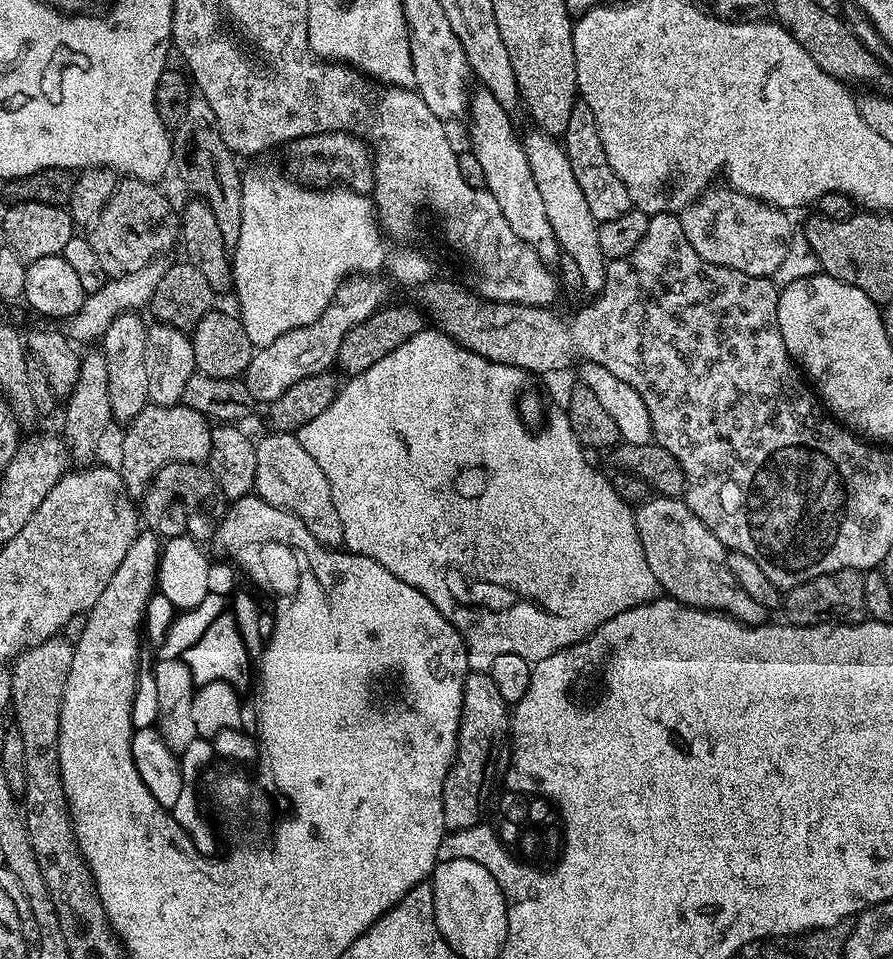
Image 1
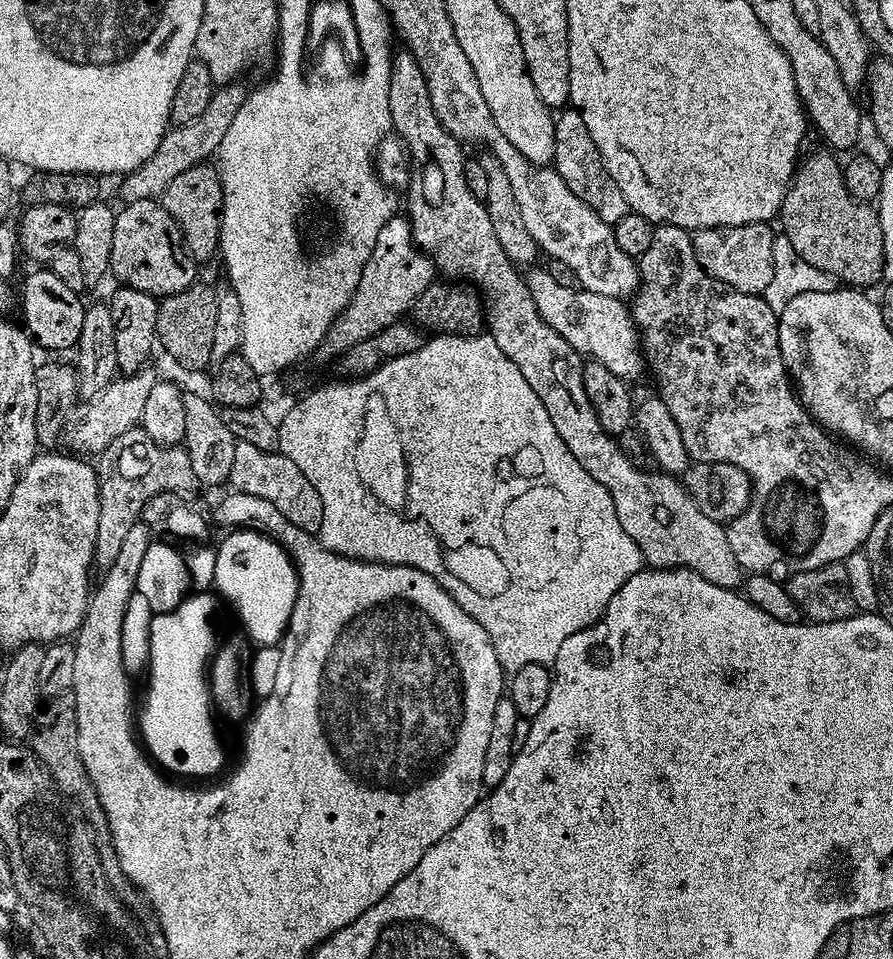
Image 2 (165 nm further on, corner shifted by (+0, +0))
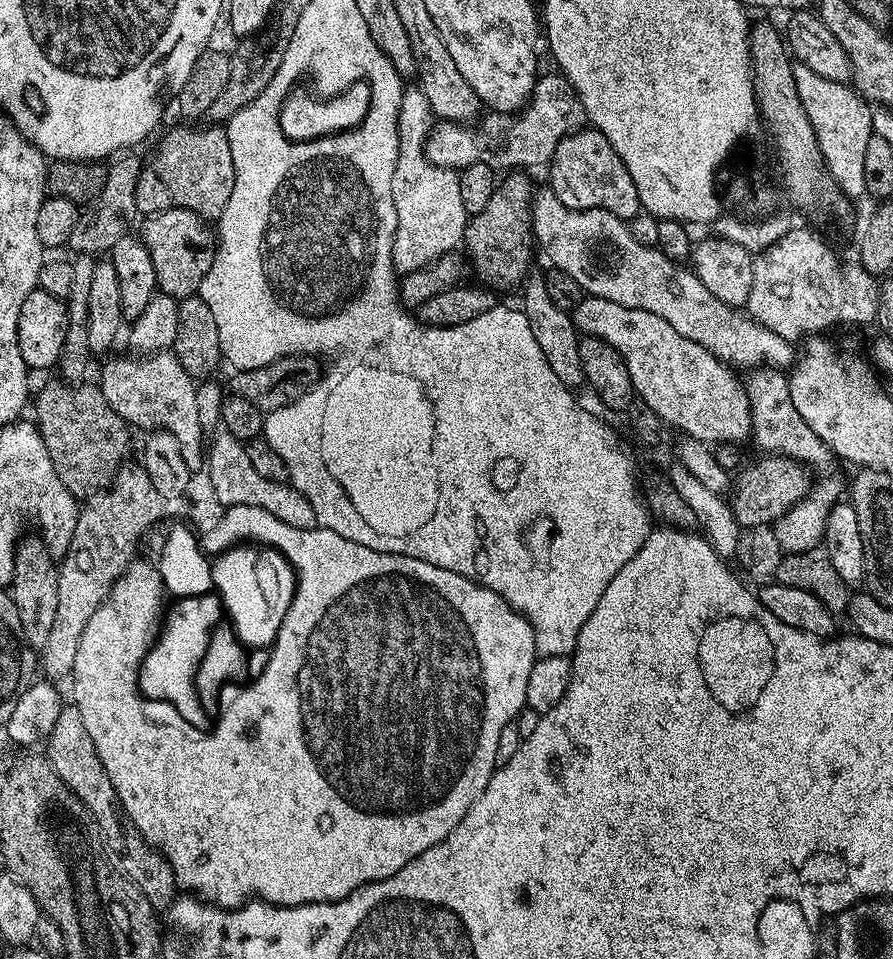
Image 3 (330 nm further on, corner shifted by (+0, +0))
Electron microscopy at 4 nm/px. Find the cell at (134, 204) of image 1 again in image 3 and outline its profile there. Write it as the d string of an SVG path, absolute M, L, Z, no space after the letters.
M167 208L147 217L144 229L138 232L146 250L150 250L150 262L154 262L157 289L163 295L183 298L199 293L202 278L216 257L217 233L213 225L196 212L185 208Z

